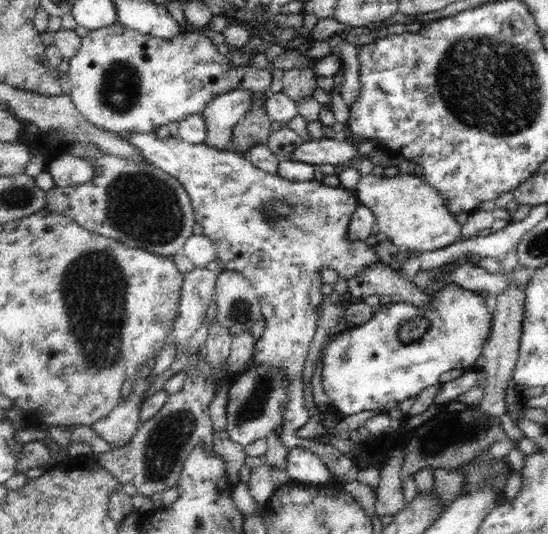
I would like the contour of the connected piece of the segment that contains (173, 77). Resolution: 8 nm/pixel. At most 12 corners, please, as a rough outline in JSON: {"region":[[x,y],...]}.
{"region":[[118,21],[68,59],[97,128],[154,132],[271,66],[231,64],[203,30],[159,39]]}

